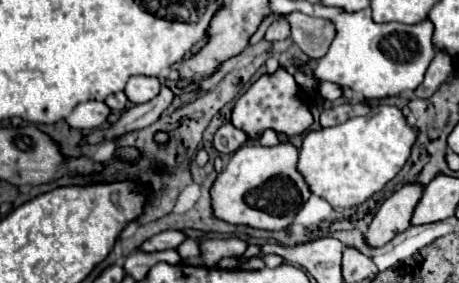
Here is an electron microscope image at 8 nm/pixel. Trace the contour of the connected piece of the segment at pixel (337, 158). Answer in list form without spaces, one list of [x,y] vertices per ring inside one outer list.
[[[378,105],[378,107],[372,107],[370,113],[364,117],[348,119],[346,123],[340,123],[336,127],[310,131],[304,137],[304,143],[300,149],[298,171],[306,177],[310,191],[326,199],[332,207],[356,207],[356,205],[362,205],[366,199],[370,199],[374,193],[382,191],[384,185],[400,173],[400,169],[410,157],[416,137],[418,137],[418,131],[408,125],[406,117],[398,107]]]

